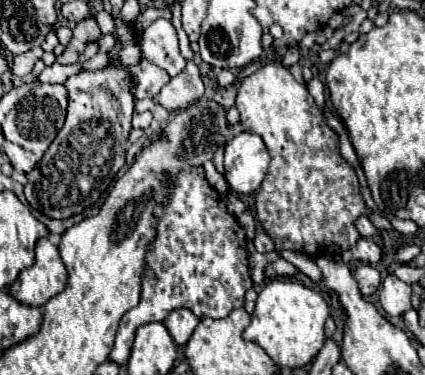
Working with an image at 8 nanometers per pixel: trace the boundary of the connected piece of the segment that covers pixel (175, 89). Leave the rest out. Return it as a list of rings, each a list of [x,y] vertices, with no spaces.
[[[188,60],[188,66],[184,72],[174,76],[154,98],[160,106],[164,106],[168,112],[178,112],[188,108],[192,102],[200,100],[204,94],[204,84],[198,72],[198,66]]]

